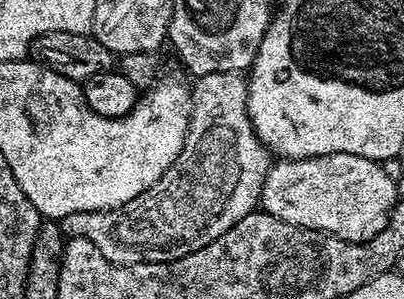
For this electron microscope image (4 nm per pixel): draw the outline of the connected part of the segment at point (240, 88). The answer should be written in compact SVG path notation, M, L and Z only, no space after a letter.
M218 70L202 75L198 80L200 82L193 86L191 123L187 126L183 147L161 180L118 210L73 212L58 219L60 235L68 239L89 240L89 244L93 244L93 248L97 248L104 260L113 266L172 262L189 252L197 252L197 248L205 248L205 244L211 242L211 214L223 206L223 198L227 198L227 194L231 194L231 186L235 186L235 170L239 170L239 166L235 166L235 154L239 154L239 150L235 150L235 142L243 142L243 138L247 138L251 117L247 115L247 84L242 73Z

